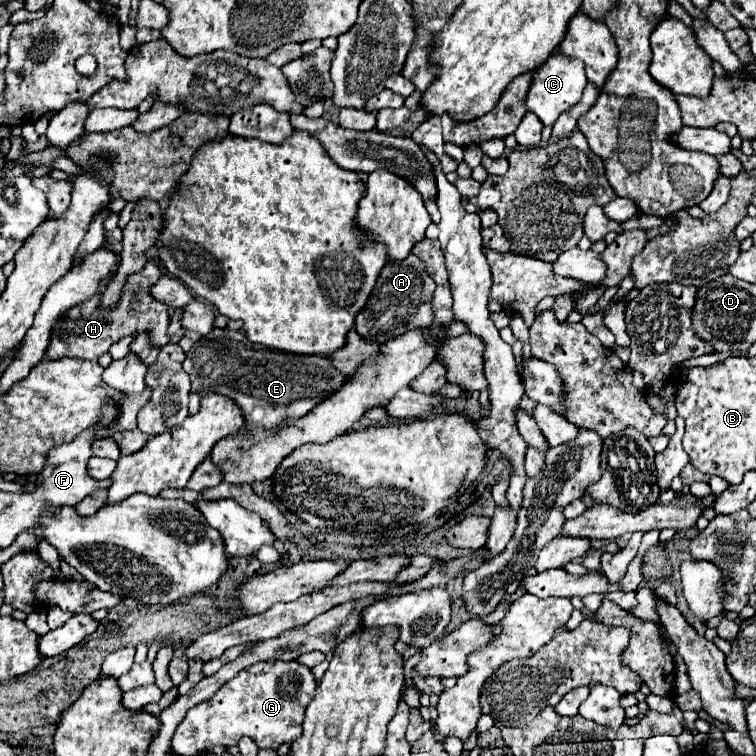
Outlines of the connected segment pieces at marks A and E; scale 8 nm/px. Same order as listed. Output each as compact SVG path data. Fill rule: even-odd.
M408 256L402 262L390 262L382 268L374 292L370 294L370 300L366 302L366 308L358 312L354 320L354 330L358 336L370 342L386 342L396 336L402 336L408 330L428 328L432 326L434 312L432 312L432 292L436 284L430 280L430 276L424 272L424 264Z
M216 328L198 340L186 354L184 370L192 378L192 390L200 396L206 390L220 392L242 408L246 424L276 428L288 418L308 414L316 404L336 392L348 376L340 374L320 354L290 354L252 344L242 332Z

